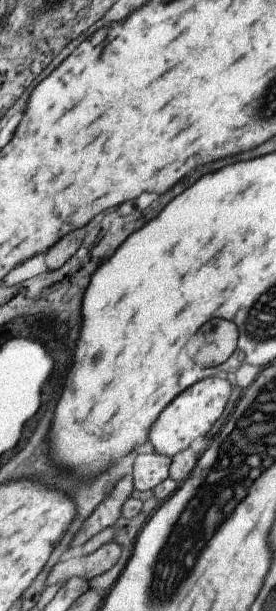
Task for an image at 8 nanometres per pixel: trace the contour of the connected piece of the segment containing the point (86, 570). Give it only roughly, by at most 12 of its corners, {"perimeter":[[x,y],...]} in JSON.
{"perimeter":[[113,540],[90,555],[58,561],[45,585],[75,576],[90,581],[119,561]]}

